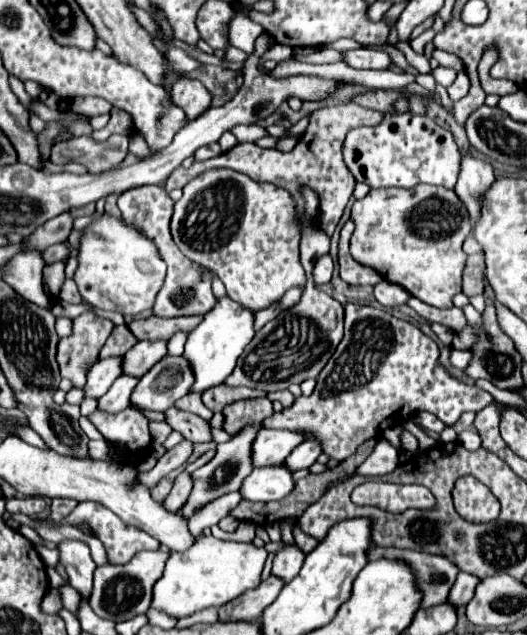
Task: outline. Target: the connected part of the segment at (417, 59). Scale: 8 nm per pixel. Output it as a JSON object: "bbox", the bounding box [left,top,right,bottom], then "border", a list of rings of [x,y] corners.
{"bbox":[393,40,432,74],"border":[[[398,40],[393,46],[401,50],[405,54],[409,64],[416,68],[421,74],[429,74],[432,72],[432,68],[430,67],[427,58],[424,55],[413,52],[410,43]]]}

